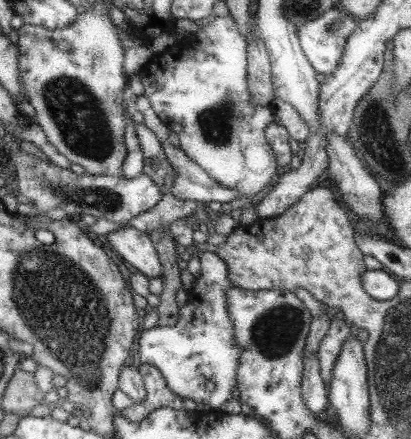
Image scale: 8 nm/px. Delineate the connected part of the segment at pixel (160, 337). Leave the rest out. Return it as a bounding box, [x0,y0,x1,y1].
[140,251,238,411]

